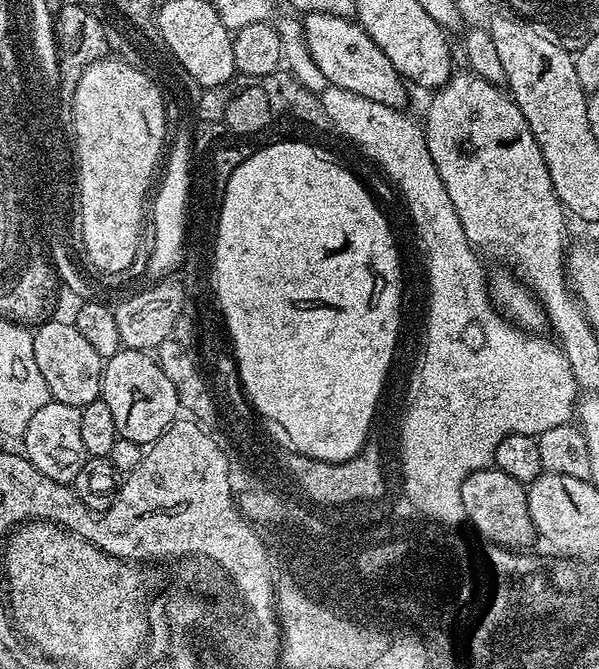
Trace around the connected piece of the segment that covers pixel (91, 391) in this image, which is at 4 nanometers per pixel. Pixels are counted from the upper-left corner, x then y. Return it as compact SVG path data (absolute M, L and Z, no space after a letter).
M49 319L32 332L32 341L34 362L38 362L38 370L42 370L42 378L46 378L51 399L79 409L101 399L100 387L104 381L105 357L100 356L98 350L94 350L90 342L86 342L86 338L82 338L75 324L63 324Z

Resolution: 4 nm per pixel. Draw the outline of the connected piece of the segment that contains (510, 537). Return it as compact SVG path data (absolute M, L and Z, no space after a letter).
M495 466L478 470L462 482L462 506L467 523L472 523L485 541L505 549L528 550L538 540L528 505L528 488Z

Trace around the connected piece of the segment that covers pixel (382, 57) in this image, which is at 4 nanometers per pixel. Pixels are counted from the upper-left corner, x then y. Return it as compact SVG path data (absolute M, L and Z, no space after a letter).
M310 12L303 17L303 31L305 44L314 62L321 68L322 74L328 79L329 85L350 90L359 96L370 98L374 102L382 102L382 106L400 108L403 100L407 98L408 92L406 81L400 71L386 58L386 54L379 46L368 37L359 23L353 22L346 16L331 16L325 12Z

